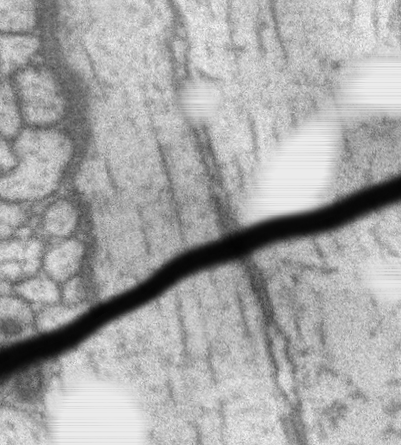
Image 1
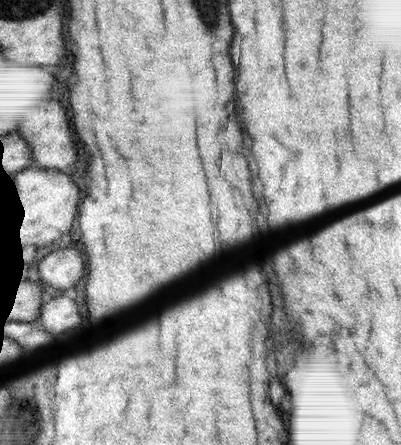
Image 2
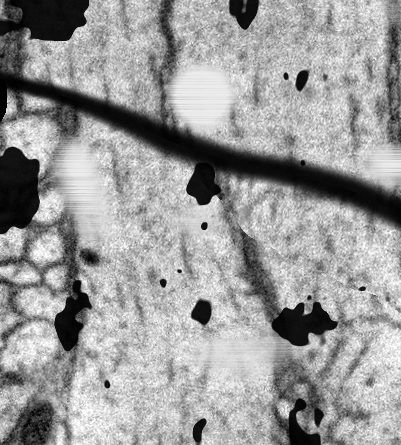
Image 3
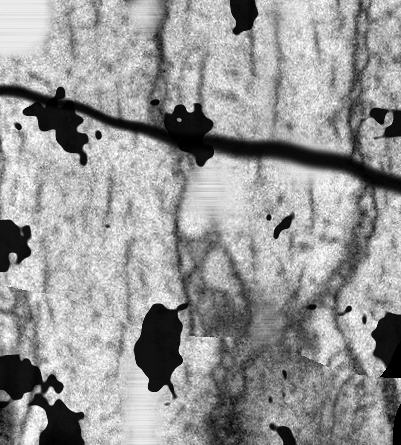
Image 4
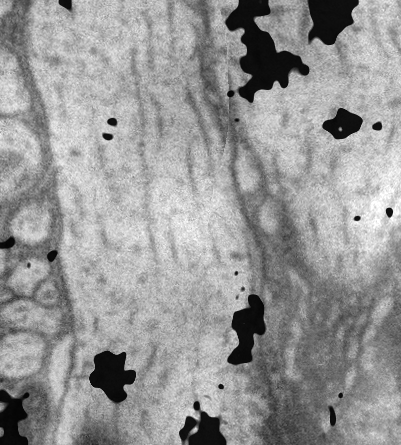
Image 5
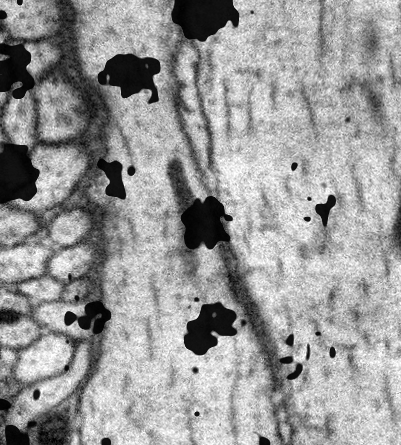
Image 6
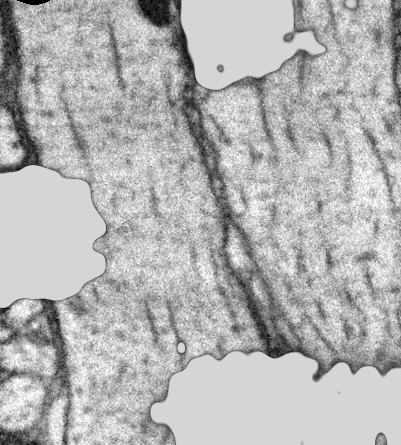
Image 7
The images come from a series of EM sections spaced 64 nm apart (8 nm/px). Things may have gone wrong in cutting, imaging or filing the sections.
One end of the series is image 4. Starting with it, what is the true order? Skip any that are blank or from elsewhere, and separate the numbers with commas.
4, 5, 7, 2, 3, 1, 6

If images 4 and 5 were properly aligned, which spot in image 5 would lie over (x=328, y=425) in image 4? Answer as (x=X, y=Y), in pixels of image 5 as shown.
(x=373, y=355)

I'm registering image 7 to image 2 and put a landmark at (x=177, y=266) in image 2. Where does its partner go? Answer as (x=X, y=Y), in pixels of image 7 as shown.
(x=139, y=238)

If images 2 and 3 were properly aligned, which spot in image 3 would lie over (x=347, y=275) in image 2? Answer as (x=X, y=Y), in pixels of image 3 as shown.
(x=325, y=254)

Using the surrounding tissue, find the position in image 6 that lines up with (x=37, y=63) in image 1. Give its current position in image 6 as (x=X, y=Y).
(x=46, y=75)

